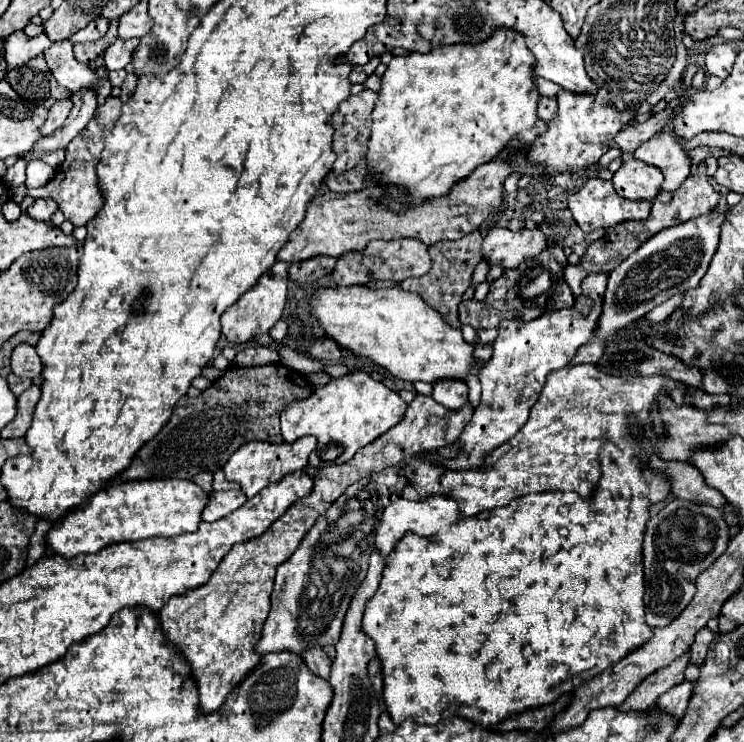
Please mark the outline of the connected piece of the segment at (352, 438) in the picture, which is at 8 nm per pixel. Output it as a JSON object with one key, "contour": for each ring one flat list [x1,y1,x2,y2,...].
{"contour":[[355,369,341,379,331,379,325,387,315,389,311,397,285,405,281,411,281,433,287,443,305,435,317,437,317,447,309,455,309,465,313,469,323,469,327,463,341,465,349,461,361,447,395,427,405,411,407,403,395,389,373,381,369,373]]}

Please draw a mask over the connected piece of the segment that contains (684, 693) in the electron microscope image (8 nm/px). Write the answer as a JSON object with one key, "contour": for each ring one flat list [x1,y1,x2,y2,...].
{"contour":[[683,681,683,683,679,683,677,687,671,687,665,695,661,695,661,697,657,699,657,705,659,705,661,709,669,711,671,715,675,715,675,717,681,719,681,715,685,715,685,711,687,711,687,703,689,703,689,699,691,699,693,687,695,687,693,681]]}

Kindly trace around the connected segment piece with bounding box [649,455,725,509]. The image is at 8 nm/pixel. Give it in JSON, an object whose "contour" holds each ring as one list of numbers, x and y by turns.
{"contour":[[657,455,651,457,649,465,653,469,665,471,669,475,669,481,673,485,673,495,679,499,687,499,701,505,711,505,721,509,725,505,725,497,709,487,703,479,703,475,689,463,675,463,675,461,661,461]]}

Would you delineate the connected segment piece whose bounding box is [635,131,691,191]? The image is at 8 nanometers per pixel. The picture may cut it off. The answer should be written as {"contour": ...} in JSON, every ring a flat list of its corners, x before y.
{"contour":[[671,131,657,133,635,151,635,159,659,167,665,175,661,191,675,191,691,171,689,153,679,147]]}

